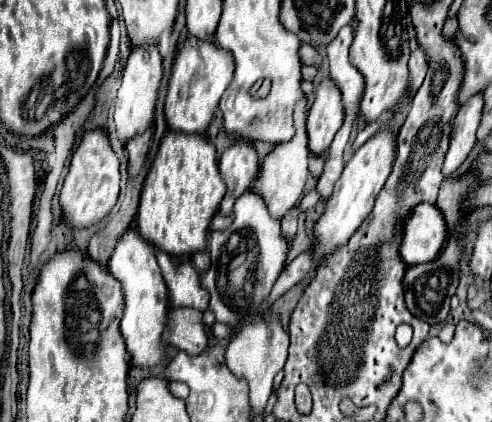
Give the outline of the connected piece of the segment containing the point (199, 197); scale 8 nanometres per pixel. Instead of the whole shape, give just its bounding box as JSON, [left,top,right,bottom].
[138,133,224,255]

